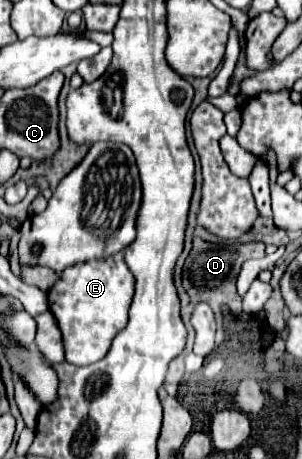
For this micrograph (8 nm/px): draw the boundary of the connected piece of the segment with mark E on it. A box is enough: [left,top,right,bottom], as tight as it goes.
[48,252,134,366]

